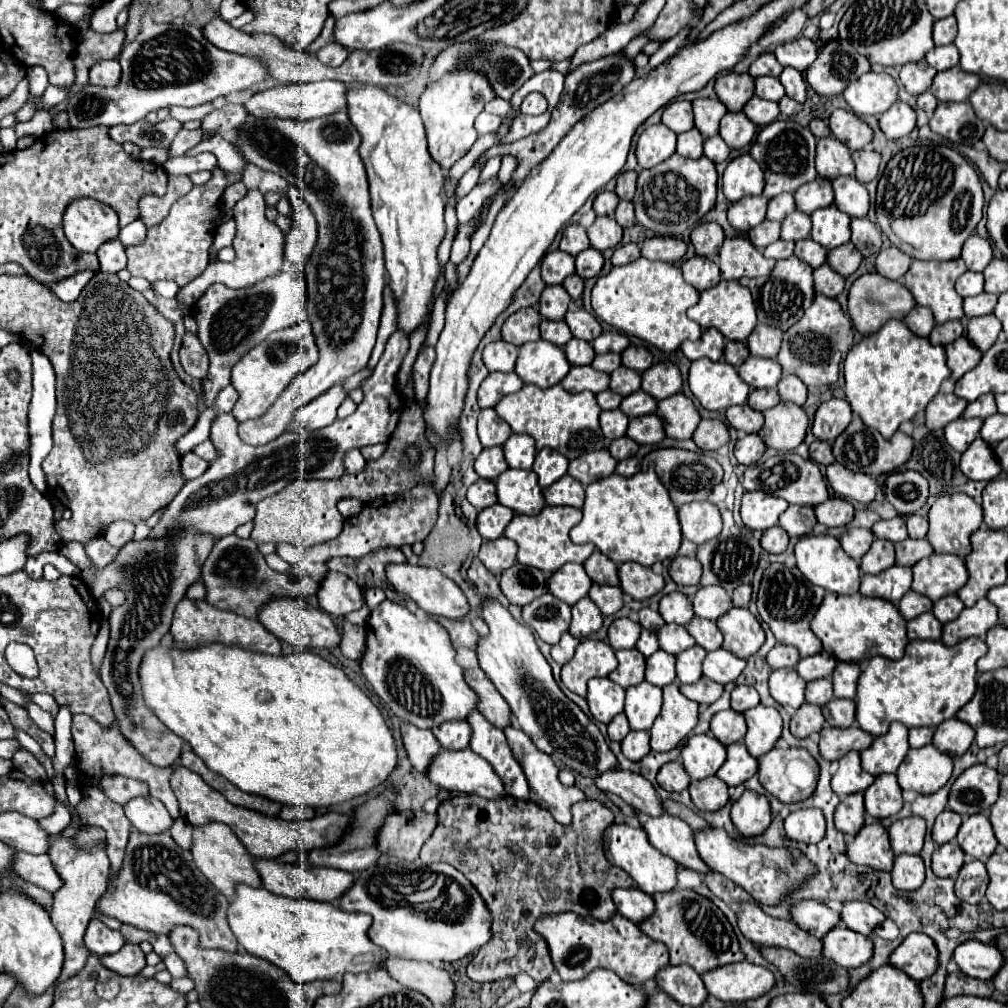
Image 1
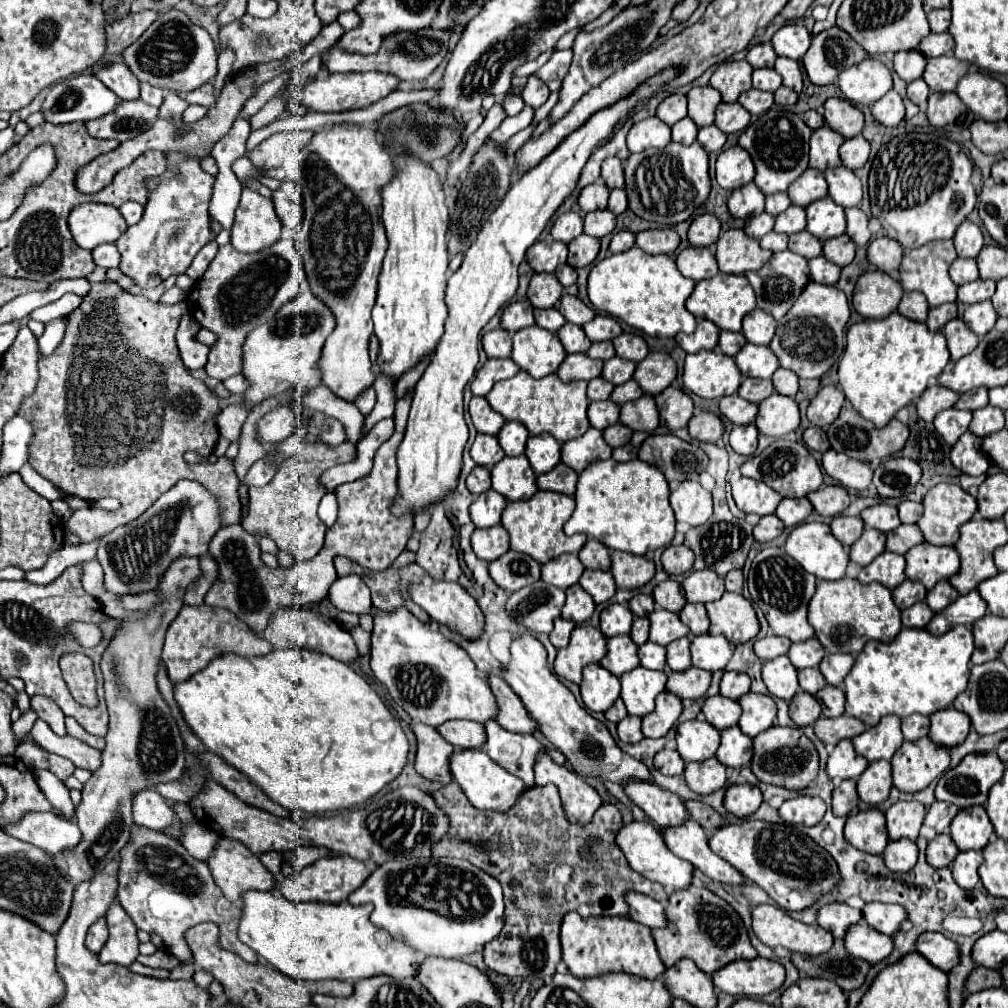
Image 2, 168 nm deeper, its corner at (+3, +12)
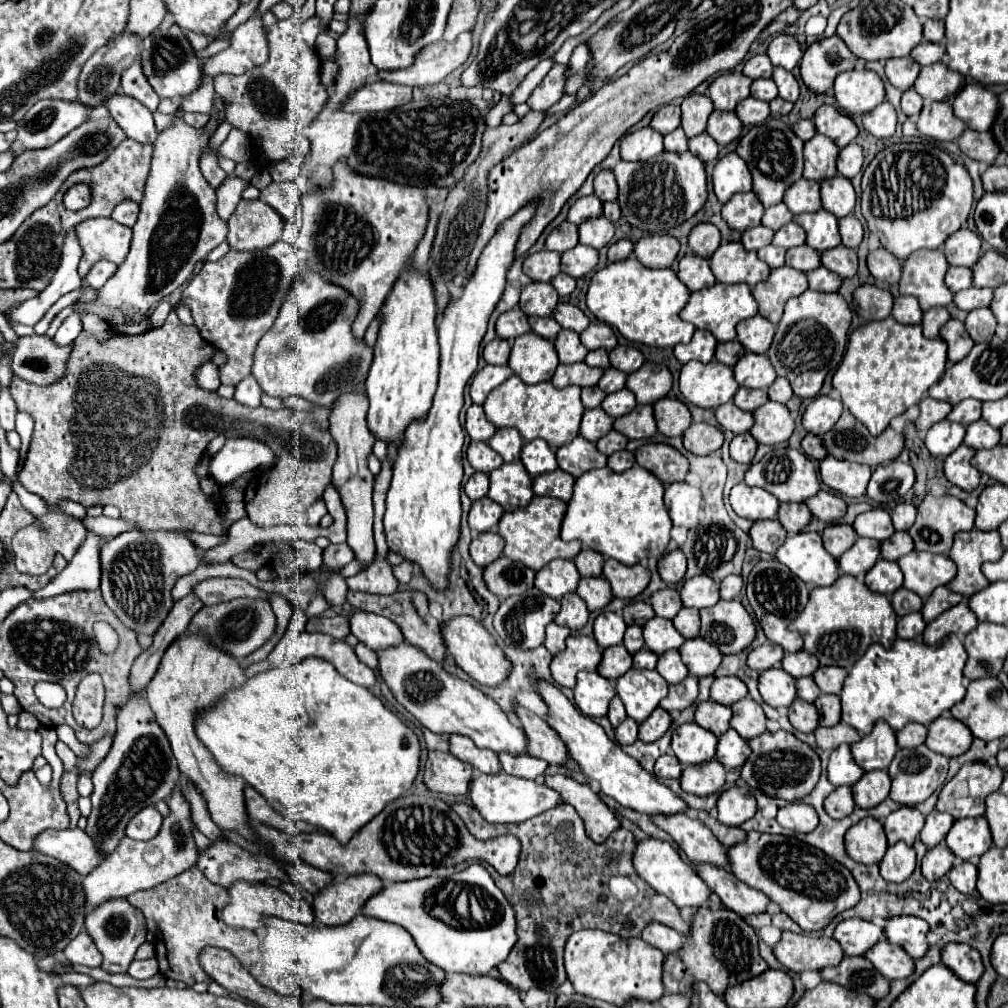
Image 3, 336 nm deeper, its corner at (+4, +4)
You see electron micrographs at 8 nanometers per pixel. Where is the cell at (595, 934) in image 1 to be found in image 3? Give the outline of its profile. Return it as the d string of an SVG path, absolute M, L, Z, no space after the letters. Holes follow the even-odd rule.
M601 929L577 931L565 943L565 971L575 991L613 1005L623 1005L631 997L657 1001L663 995L663 957L657 947L649 947L641 937L625 939Z

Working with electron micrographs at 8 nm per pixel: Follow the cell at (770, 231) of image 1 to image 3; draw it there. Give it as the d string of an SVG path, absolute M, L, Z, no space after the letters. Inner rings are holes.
M757 225L757 227L751 227L743 233L741 237L741 243L749 249L749 251L759 251L761 247L769 245L773 239L773 231L763 227L763 225Z

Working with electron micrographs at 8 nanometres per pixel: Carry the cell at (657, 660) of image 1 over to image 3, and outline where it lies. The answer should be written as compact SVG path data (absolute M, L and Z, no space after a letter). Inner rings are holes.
M643 647L641 651L637 651L633 655L633 667L635 669L655 669L657 667L657 655L653 651L649 651L647 647Z

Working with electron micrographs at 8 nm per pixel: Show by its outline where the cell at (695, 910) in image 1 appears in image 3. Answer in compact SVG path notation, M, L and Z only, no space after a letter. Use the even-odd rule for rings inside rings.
M699 907L691 919L691 931L685 935L681 951L677 951L677 955L665 955L663 983L671 993L685 993L693 983L705 981L715 995L723 995L729 985L757 977L765 969L767 963L759 955L757 935L743 917L727 907Z

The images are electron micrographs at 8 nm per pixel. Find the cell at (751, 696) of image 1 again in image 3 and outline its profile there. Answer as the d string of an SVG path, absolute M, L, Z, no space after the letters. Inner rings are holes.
M717 677L711 685L711 699L721 705L733 705L747 697L747 687L739 677Z

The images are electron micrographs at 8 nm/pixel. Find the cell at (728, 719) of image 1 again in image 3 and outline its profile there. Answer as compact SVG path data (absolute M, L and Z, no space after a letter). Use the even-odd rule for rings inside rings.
M703 701L703 703L697 705L695 723L719 737L719 735L723 735L729 729L731 715L733 715L731 707L719 705L715 701Z

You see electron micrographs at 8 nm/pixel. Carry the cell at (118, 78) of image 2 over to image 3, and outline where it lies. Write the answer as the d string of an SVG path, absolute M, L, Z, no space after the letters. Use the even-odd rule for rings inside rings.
M113 93L111 99L105 101L105 107L129 139L135 139L139 143L153 143L157 139L153 113L143 103L137 103L137 99Z

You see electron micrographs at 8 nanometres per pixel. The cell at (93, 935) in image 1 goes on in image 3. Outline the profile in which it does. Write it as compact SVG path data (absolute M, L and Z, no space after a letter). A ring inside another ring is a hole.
M81 931L65 947L65 957L71 963L77 963L77 965L87 965L87 967L99 967L101 965L101 953L97 951L93 939L89 939L89 933L87 931Z

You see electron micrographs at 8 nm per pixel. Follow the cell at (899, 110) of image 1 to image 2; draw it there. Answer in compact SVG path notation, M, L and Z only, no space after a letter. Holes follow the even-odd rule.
M892 89L882 99L872 105L872 115L878 123L886 127L896 127L904 119L904 103L902 97Z

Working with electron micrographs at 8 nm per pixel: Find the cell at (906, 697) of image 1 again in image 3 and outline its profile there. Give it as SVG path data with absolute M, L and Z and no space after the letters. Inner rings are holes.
M957 635L945 637L937 645L927 645L923 641L895 639L889 649L873 643L869 651L853 665L849 671L843 691L843 721L855 727L861 735L867 735L875 721L885 719L893 731L899 731L907 723L923 723L925 727L947 713L953 705L963 701L963 665L967 661L967 651Z

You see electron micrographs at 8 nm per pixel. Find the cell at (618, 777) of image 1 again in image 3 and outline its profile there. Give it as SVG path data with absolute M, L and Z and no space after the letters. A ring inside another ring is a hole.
M655 815L651 817L651 821L673 837L673 841L685 851L689 861L705 861L717 867L727 865L725 849L701 821L689 819L687 815L673 815L669 819Z

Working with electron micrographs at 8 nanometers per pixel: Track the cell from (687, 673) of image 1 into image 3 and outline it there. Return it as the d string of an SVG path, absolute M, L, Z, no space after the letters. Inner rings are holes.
M677 649L667 651L663 655L659 655L659 663L657 663L657 673L667 681L667 683L681 683L689 671L685 667L685 663L681 661L681 655Z

